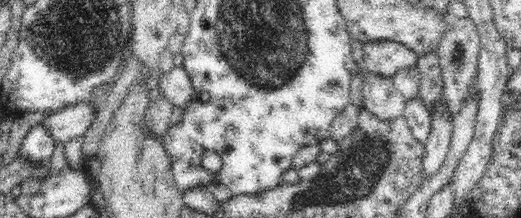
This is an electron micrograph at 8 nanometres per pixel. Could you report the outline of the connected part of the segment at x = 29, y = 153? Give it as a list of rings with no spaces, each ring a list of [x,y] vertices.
[[[41,124],[33,126],[24,136],[17,157],[35,164],[44,164],[50,161],[55,148],[55,140],[51,132]]]

